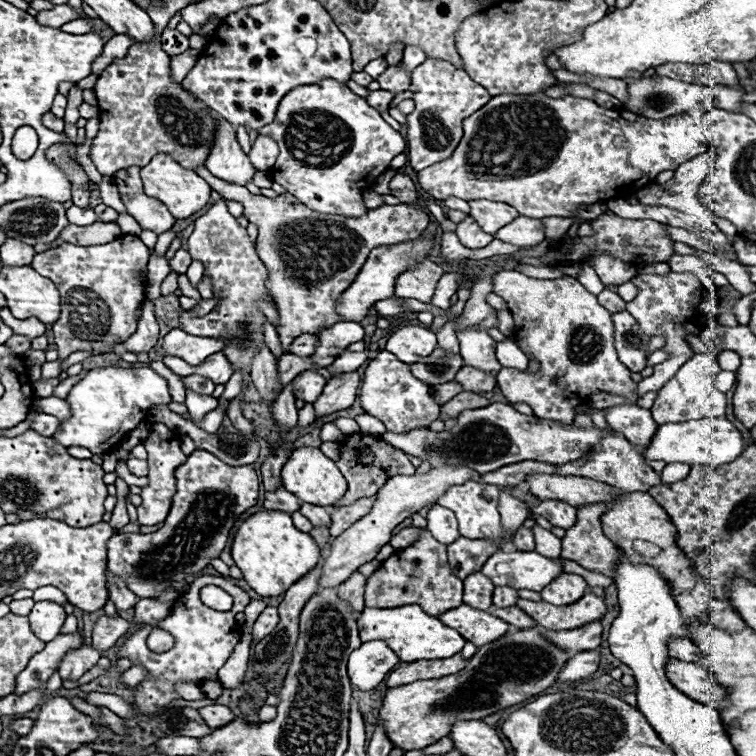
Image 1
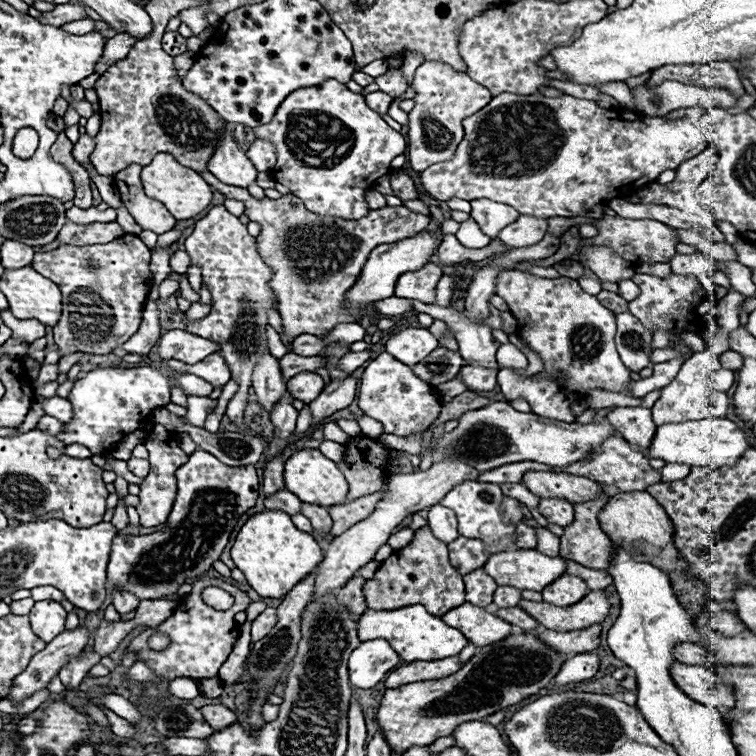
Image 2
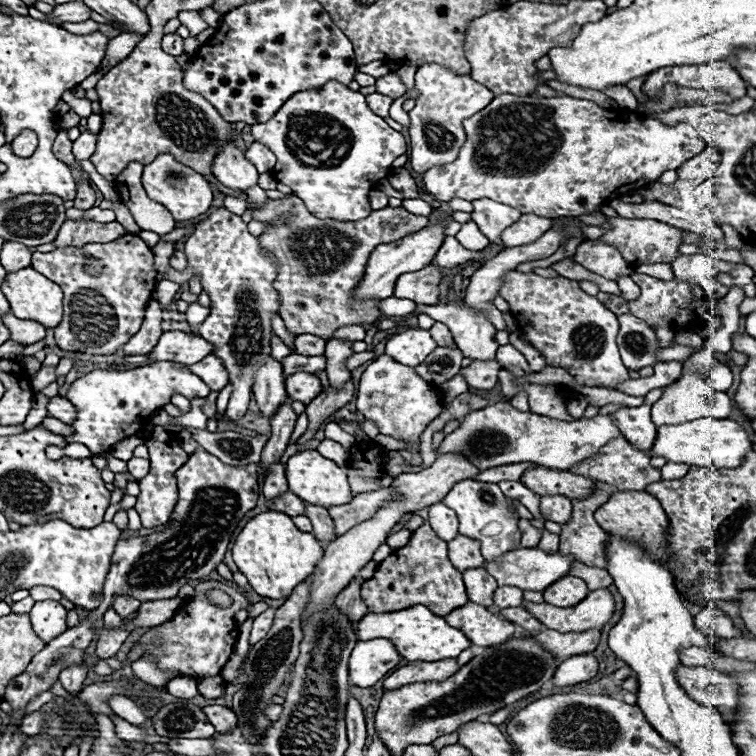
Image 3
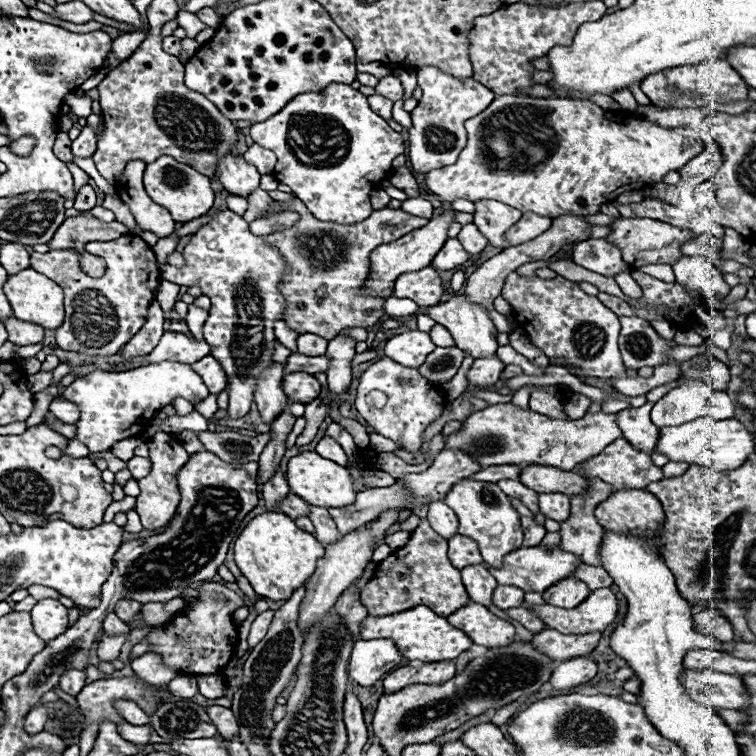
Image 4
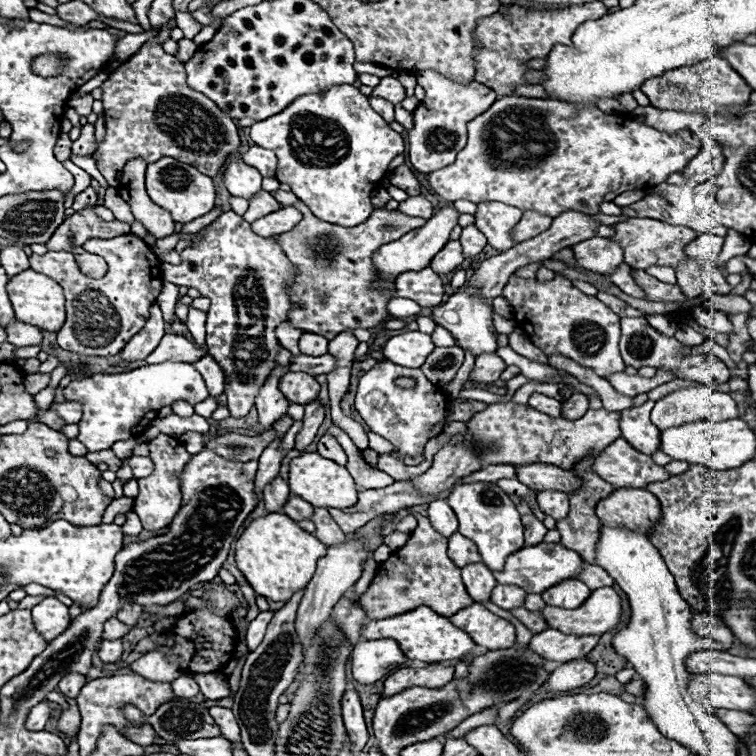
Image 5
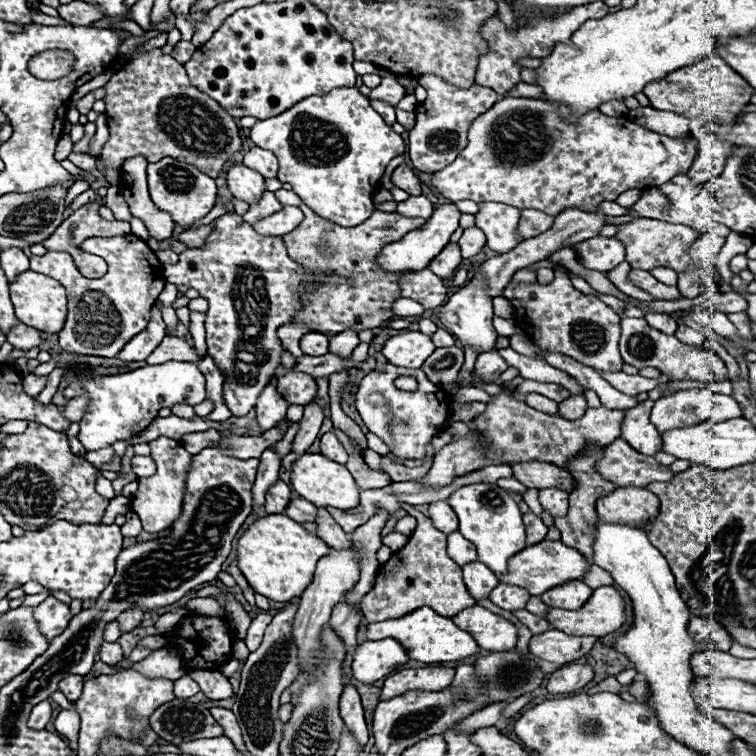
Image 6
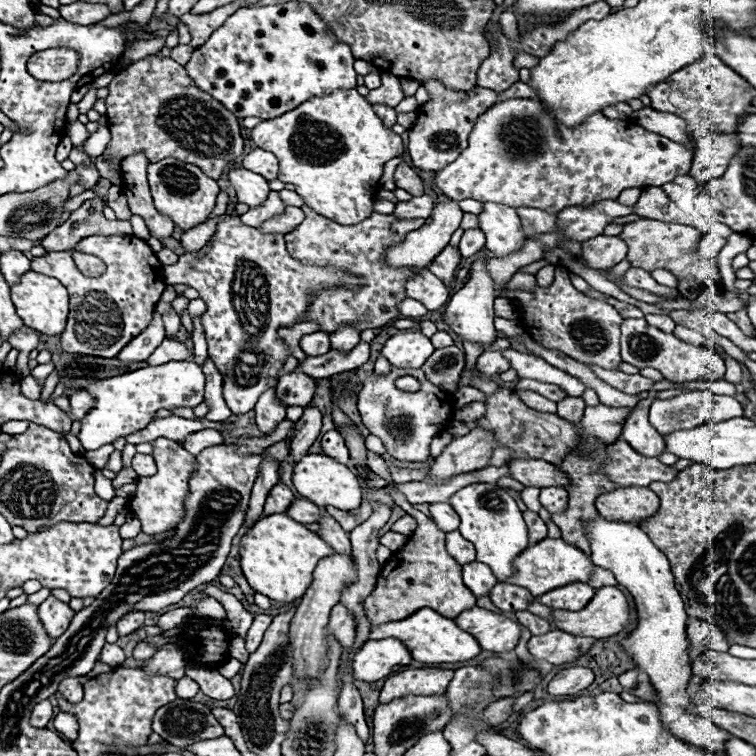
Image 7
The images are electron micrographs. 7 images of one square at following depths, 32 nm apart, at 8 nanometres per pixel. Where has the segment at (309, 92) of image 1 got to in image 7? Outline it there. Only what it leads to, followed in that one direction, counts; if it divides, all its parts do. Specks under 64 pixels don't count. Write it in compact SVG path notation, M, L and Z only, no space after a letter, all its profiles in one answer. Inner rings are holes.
M356 88L336 90L324 98L314 96L282 116L260 122L252 128L250 138L258 148L266 148L278 156L278 180L292 184L314 212L344 226L354 226L374 212L374 196L378 192L384 164L404 152L402 138L382 124L382 120L372 110L372 104L368 104L368 100L360 96Z

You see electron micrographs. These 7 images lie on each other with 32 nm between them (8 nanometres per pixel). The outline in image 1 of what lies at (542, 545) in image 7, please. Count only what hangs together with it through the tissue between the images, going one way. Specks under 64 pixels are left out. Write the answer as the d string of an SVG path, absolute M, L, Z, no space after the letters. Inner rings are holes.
M496 552L480 570L496 586L510 586L518 590L540 592L558 572L562 572L558 560L546 558L538 552Z

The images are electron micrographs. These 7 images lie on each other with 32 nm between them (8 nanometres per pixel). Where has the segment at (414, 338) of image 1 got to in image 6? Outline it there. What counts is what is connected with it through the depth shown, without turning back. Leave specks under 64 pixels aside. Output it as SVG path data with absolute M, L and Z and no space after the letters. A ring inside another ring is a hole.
M406 332L406 334L392 336L384 344L382 354L394 366L420 368L424 364L426 356L430 356L430 352L434 352L434 348L436 346L432 344L430 336L426 336L422 332Z

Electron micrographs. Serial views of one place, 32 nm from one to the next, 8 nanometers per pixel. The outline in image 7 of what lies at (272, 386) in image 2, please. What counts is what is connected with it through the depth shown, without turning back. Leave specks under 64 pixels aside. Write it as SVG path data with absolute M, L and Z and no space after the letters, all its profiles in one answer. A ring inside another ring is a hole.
M268 388L260 398L258 404L254 408L256 412L256 424L258 428L268 434L276 428L278 422L282 422L286 418L286 404L282 404L274 392L274 388Z

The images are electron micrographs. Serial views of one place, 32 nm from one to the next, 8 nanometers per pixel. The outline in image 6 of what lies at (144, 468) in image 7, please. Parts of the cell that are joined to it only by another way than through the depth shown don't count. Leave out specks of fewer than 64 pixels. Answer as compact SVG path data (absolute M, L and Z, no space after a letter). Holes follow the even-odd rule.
M134 456L132 458L132 472L138 478L146 478L150 474L154 474L154 462L150 456Z

